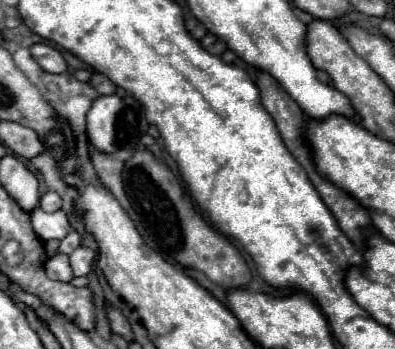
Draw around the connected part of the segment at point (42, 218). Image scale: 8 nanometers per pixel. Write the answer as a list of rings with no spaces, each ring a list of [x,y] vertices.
[[[35,208],[31,212],[31,224],[33,224],[35,234],[41,240],[51,240],[51,238],[63,240],[67,236],[67,232],[71,230],[69,216],[63,210],[49,214],[49,212],[43,212],[41,208]]]

